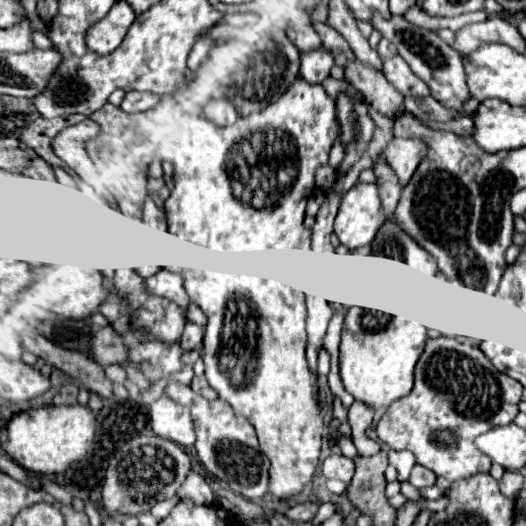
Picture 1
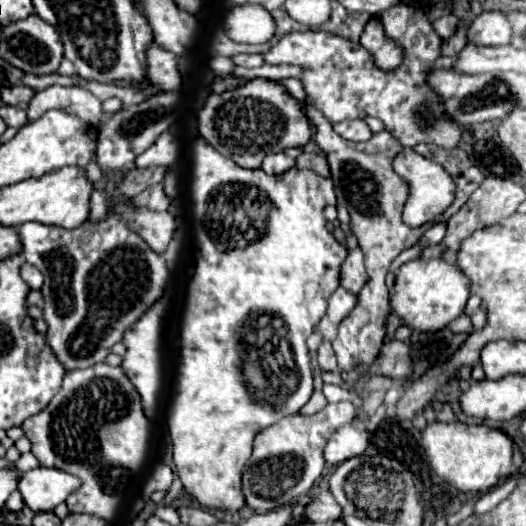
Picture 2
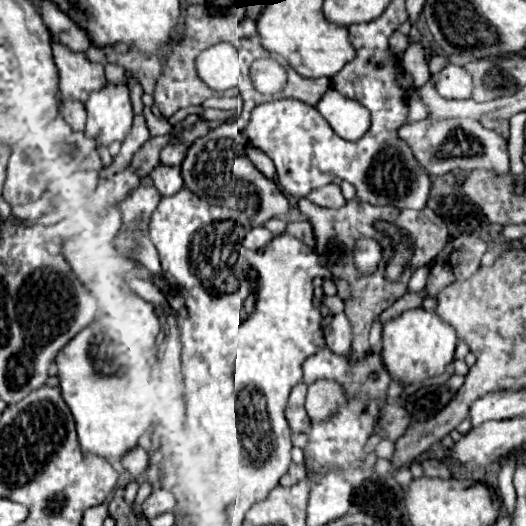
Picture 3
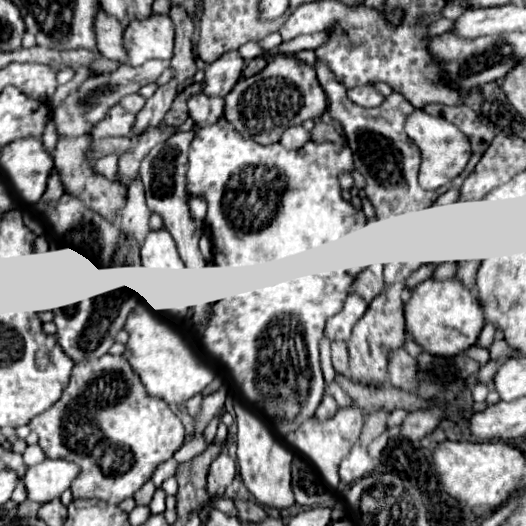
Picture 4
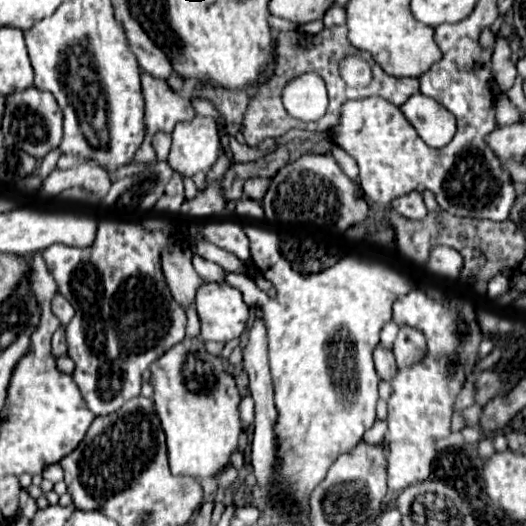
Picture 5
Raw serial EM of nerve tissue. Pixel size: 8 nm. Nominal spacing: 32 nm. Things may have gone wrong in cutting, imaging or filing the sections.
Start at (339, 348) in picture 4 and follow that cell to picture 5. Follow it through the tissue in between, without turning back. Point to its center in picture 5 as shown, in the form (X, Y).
(384, 364)

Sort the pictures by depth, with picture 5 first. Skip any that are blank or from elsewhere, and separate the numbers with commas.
5, 3, 1, 2, 4

